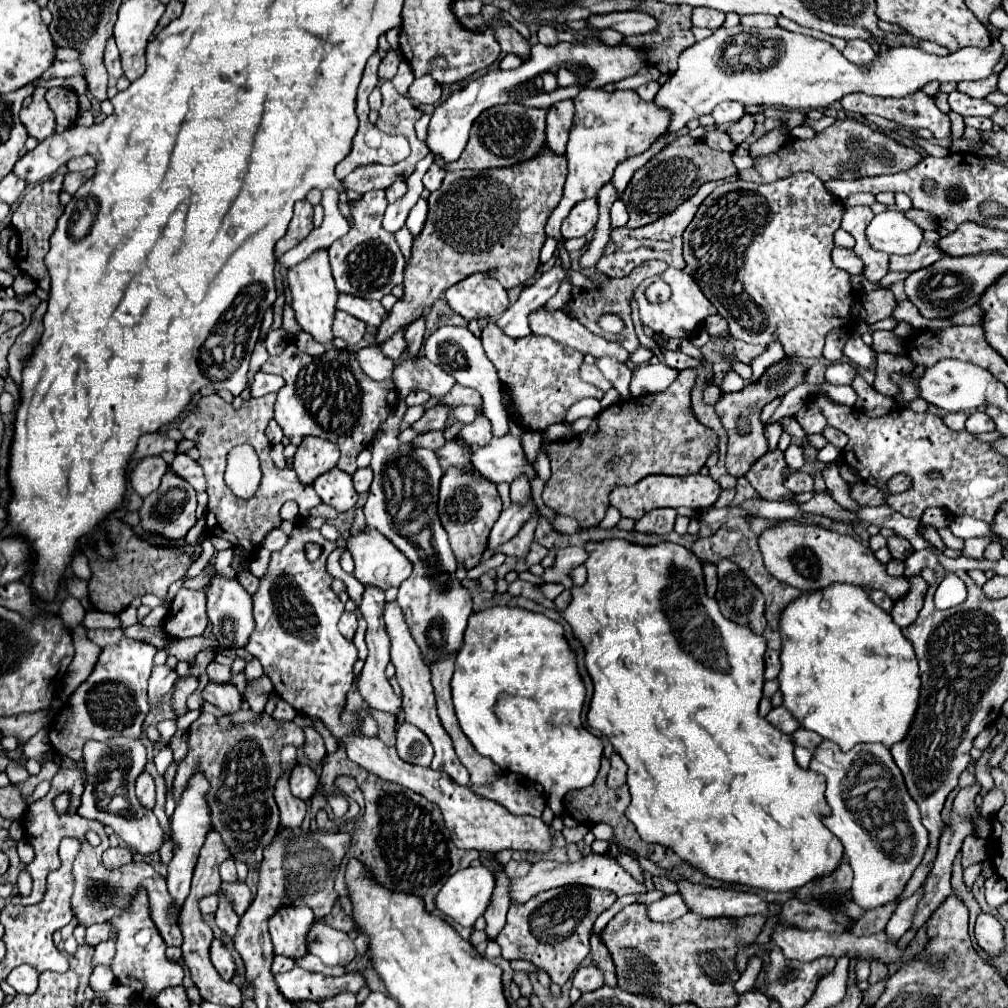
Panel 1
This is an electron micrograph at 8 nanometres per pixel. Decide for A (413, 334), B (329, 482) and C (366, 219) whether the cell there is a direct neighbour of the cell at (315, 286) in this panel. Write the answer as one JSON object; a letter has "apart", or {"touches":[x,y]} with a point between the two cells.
{"A":"apart","B":"apart","C":{"touches":[331,272]}}

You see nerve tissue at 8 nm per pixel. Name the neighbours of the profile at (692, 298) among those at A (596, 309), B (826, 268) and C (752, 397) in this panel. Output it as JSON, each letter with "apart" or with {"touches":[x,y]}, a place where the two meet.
{"A":{"touches":[637,287]},"B":{"touches":[702,290]},"C":"apart"}

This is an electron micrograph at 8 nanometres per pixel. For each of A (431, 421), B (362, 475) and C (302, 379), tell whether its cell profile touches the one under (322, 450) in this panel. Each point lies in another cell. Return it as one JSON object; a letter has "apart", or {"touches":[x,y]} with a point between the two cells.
{"A":"apart","B":"apart","C":{"touches":[328,441]}}

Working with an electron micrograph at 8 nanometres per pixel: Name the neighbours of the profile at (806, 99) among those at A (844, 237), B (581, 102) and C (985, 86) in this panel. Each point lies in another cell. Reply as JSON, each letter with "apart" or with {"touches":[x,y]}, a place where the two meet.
{"A":"apart","B":{"touches":[666,109]},"C":{"touches":[974,80]}}

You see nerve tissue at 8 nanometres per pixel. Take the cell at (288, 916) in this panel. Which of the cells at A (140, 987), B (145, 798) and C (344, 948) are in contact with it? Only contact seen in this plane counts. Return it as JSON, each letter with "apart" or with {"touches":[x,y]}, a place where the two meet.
{"A":"apart","B":"apart","C":{"touches":[308,934]}}

